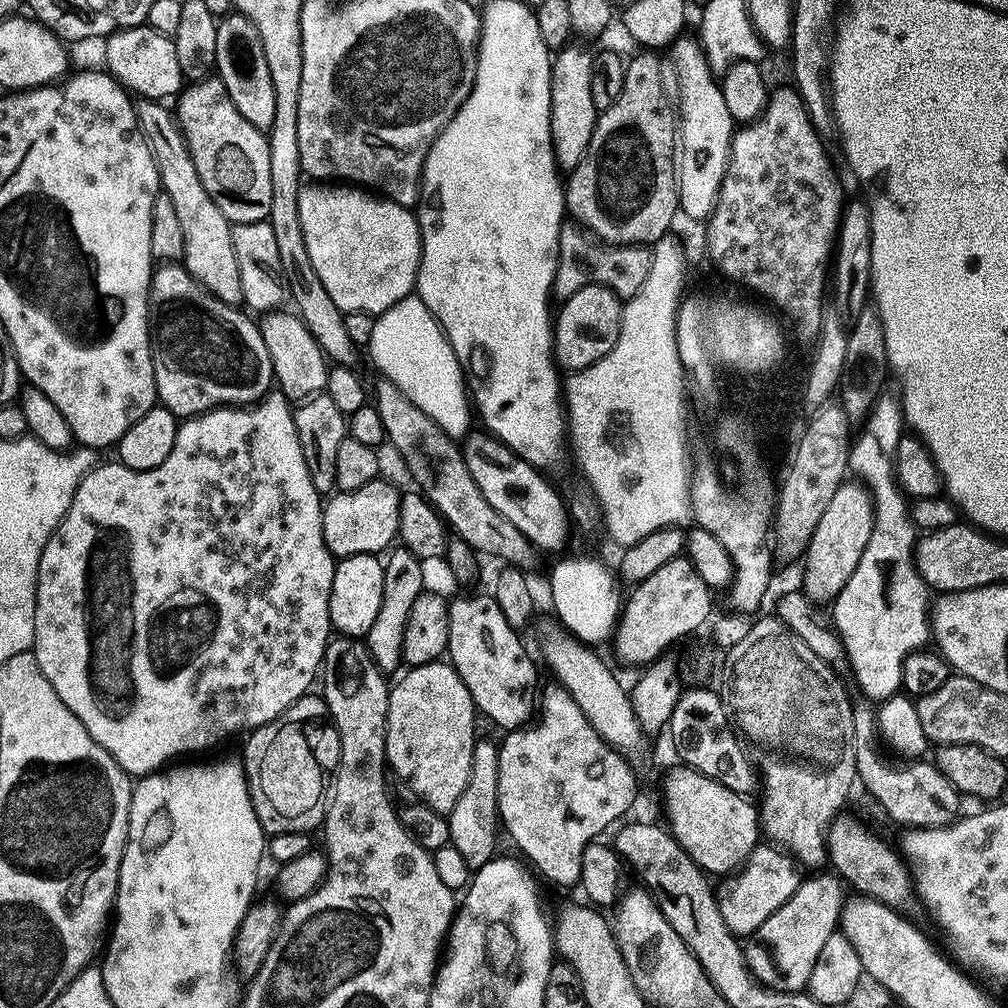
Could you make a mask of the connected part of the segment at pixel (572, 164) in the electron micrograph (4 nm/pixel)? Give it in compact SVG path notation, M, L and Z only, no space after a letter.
M569 46L555 57L552 65L552 145L556 151L556 163L568 174L580 165L582 158L586 158L586 150L590 150L590 142L596 129L598 113L591 94L593 61L593 53L588 53L584 48Z

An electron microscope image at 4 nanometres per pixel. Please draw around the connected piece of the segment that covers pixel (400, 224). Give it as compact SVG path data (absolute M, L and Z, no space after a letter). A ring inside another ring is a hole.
M310 186L310 194L306 194L306 198L312 212L312 238L322 238L322 246L326 246L326 264L330 264L330 278L336 278L334 302L341 312L364 312L378 318L417 291L420 266L416 262L424 253L424 240L418 234L418 216L413 209L398 206L392 200L385 200L356 186ZM367 248L392 248L393 253L375 256L372 252L364 252ZM404 256L412 256L416 262L408 264Z

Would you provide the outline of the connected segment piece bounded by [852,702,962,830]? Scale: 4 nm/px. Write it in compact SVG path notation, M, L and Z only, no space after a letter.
M861 703L853 707L852 713L856 774L862 788L864 784L865 790L884 807L885 814L894 823L901 824L901 829L945 828L948 824L956 823L961 815L960 803L962 803L962 797L956 787L936 769L935 763L887 760L880 753L882 739L877 724L877 709L871 703Z

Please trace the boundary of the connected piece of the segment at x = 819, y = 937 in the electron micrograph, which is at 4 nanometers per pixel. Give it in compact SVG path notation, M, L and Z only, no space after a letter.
M816 874L813 880L805 879L800 889L778 910L776 914L761 929L758 929L755 936L751 937L747 945L748 968L752 975L766 988L775 992L803 993L807 989L810 978L814 974L814 966L818 966L818 958L830 942L832 936L837 935L840 928L840 915L844 912L844 901L846 899L845 885L840 876L836 874Z

